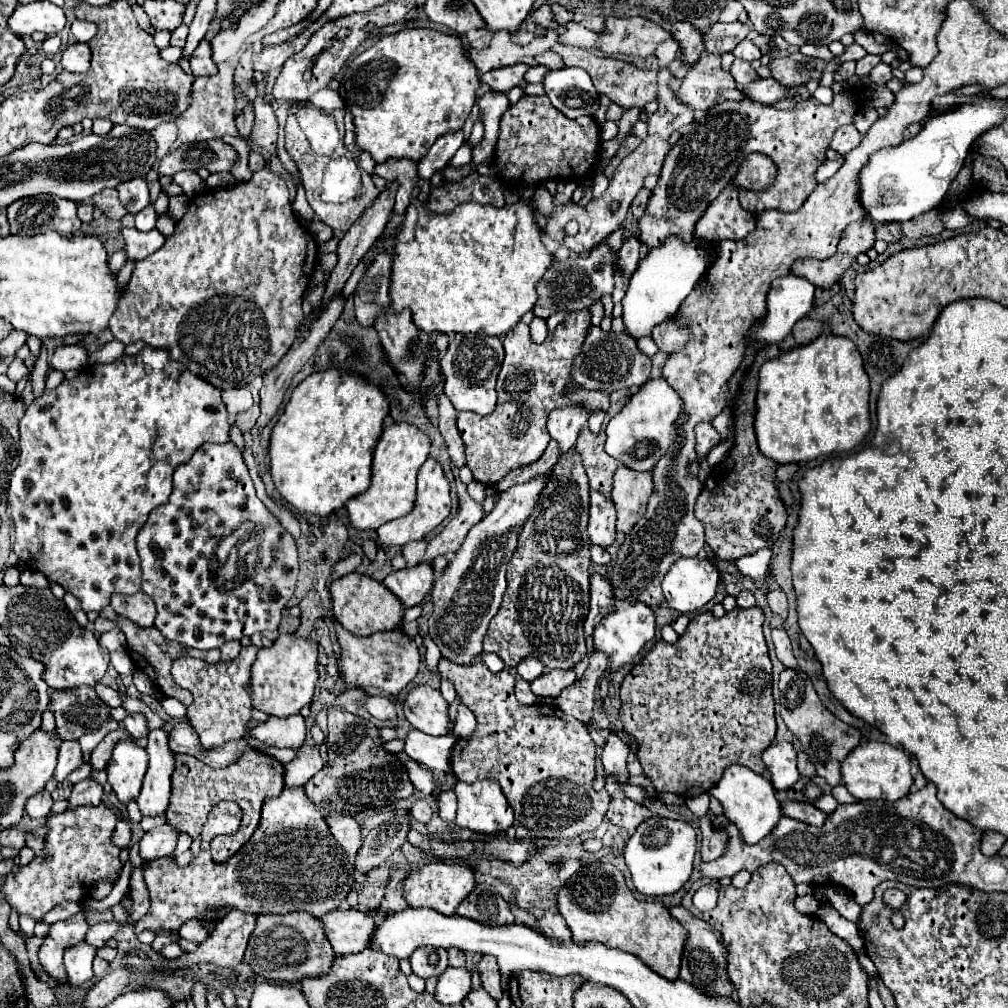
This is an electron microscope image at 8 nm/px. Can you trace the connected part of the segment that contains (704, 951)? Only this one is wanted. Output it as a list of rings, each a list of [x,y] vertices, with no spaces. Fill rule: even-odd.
[[[682,906],[670,908],[670,914],[684,924],[688,930],[688,940],[684,946],[684,956],[682,956],[682,968],[680,968],[680,980],[686,980],[688,984],[694,984],[700,992],[710,992],[710,996],[732,996],[732,982],[726,972],[726,946],[722,944],[722,934],[698,920],[692,912],[688,912]]]

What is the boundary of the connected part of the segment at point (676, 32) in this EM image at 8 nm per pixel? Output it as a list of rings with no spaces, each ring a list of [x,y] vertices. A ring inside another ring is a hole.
[[[678,22],[678,24],[674,24],[674,28],[670,32],[678,40],[678,44],[684,48],[682,60],[688,64],[698,62],[700,54],[704,52],[704,40],[702,40],[704,32],[694,28],[690,22]]]

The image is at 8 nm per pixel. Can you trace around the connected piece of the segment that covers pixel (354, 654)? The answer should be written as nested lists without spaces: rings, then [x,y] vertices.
[[[340,624],[336,626],[338,642],[342,648],[342,658],[338,660],[340,674],[346,678],[348,686],[376,686],[386,690],[388,694],[398,694],[418,672],[420,666],[420,654],[414,644],[414,640],[400,630],[396,632],[378,632],[374,636],[354,636],[352,632],[346,632]]]

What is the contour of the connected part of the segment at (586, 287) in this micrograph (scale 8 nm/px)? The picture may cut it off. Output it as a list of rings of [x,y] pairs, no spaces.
[[[606,242],[598,244],[588,258],[570,258],[570,260],[556,260],[552,268],[544,274],[544,278],[538,284],[538,302],[534,306],[534,314],[538,318],[548,318],[554,312],[560,310],[584,310],[590,308],[596,300],[600,300],[602,294],[612,294],[614,290],[614,266],[616,266],[616,254],[612,248],[606,248]]]

